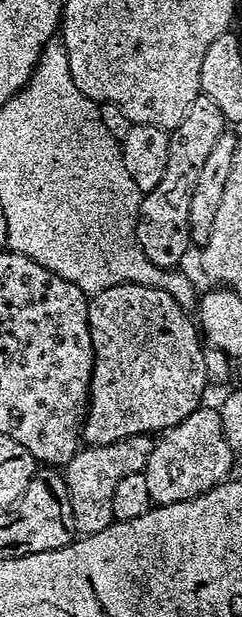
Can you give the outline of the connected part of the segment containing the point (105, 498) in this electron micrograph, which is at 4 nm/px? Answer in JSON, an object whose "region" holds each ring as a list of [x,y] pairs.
{"region":[[[146,435],[131,436],[109,444],[84,446],[74,458],[70,458],[68,464],[63,465],[62,475],[70,494],[70,511],[74,514],[74,526],[80,536],[98,534],[98,530],[106,530],[106,526],[114,522],[114,509],[110,507],[114,489],[122,478],[144,471],[153,443],[153,437]]]}

